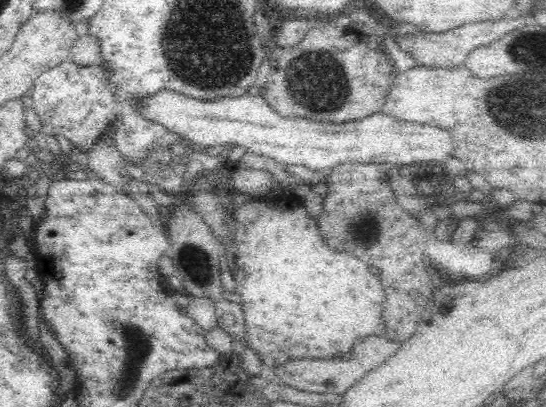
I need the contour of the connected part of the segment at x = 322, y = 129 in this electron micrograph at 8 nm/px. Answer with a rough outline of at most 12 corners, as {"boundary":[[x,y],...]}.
{"boundary":[[161,90],[137,109],[196,148],[243,146],[313,172],[445,162],[439,126],[283,118],[263,93]]}

